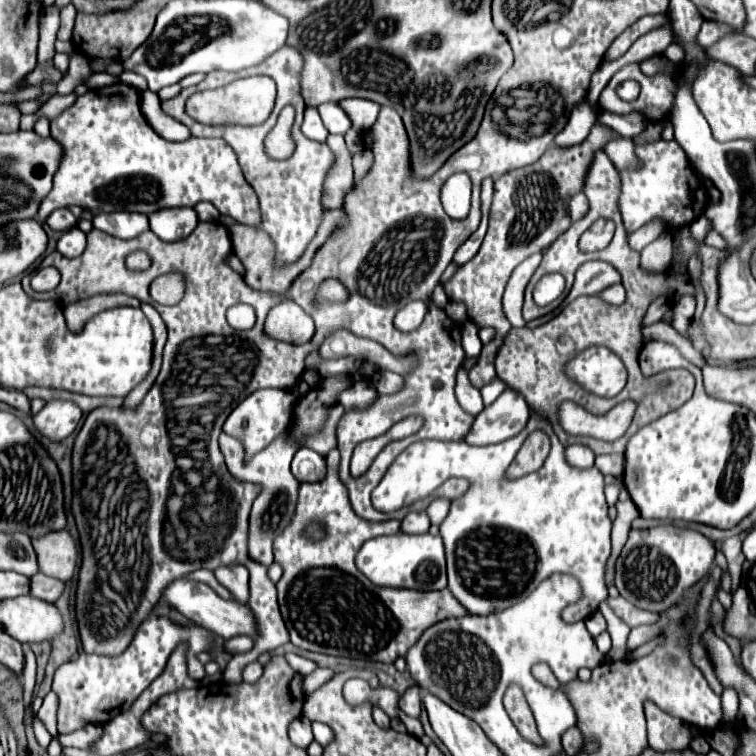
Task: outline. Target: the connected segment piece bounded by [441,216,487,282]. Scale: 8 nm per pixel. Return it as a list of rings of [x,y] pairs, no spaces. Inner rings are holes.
[[[483,216],[483,220],[481,220],[481,224],[479,224],[477,232],[475,232],[475,234],[473,234],[465,244],[461,244],[461,246],[459,246],[459,252],[455,252],[455,260],[449,264],[449,268],[447,268],[447,272],[443,274],[441,282],[451,280],[451,274],[455,274],[455,272],[457,272],[457,268],[459,268],[457,264],[465,264],[465,262],[469,262],[469,260],[479,252],[485,232],[487,232],[487,216]]]

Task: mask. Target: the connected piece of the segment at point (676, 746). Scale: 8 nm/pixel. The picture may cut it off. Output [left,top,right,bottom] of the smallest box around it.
[645,702,693,752]

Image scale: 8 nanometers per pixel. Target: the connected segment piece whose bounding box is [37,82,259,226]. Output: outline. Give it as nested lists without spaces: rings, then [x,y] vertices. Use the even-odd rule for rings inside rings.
[[[123,82],[99,88],[99,92],[87,92],[77,102],[51,120],[51,136],[65,148],[59,172],[53,178],[53,190],[43,198],[37,220],[45,224],[47,216],[65,206],[81,206],[83,210],[97,212],[141,212],[151,214],[163,208],[195,206],[197,202],[211,202],[221,214],[235,218],[239,224],[259,224],[259,204],[255,192],[249,188],[243,172],[235,160],[235,152],[225,140],[219,138],[189,138],[185,142],[169,142],[161,138],[145,120],[139,108],[139,92]]]

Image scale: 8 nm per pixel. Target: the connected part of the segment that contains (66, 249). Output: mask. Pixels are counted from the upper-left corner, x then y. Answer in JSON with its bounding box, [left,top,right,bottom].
[57,226,85,258]

